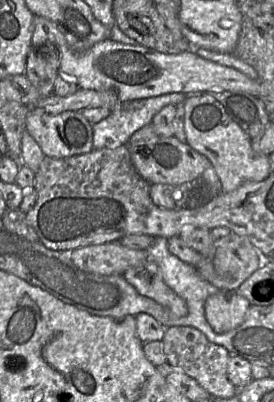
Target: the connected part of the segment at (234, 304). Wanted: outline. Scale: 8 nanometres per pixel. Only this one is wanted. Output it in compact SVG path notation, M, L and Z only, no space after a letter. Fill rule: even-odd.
M217 290L205 302L205 317L214 332L223 334L244 322L250 306L236 291Z

